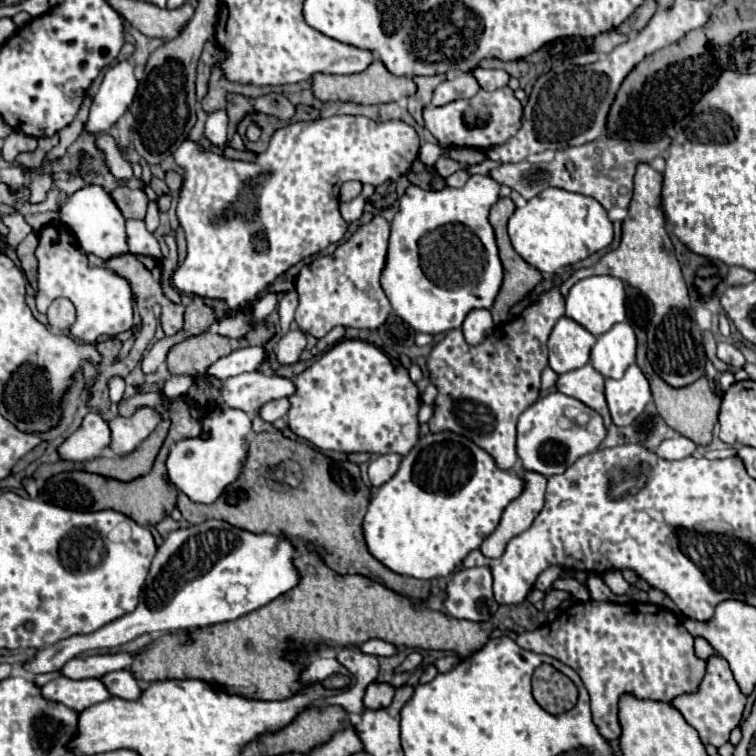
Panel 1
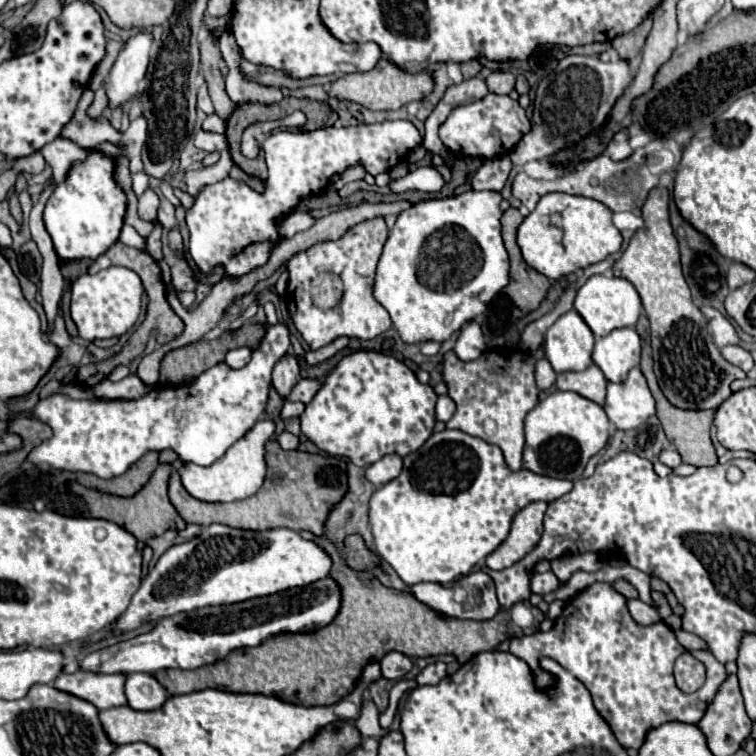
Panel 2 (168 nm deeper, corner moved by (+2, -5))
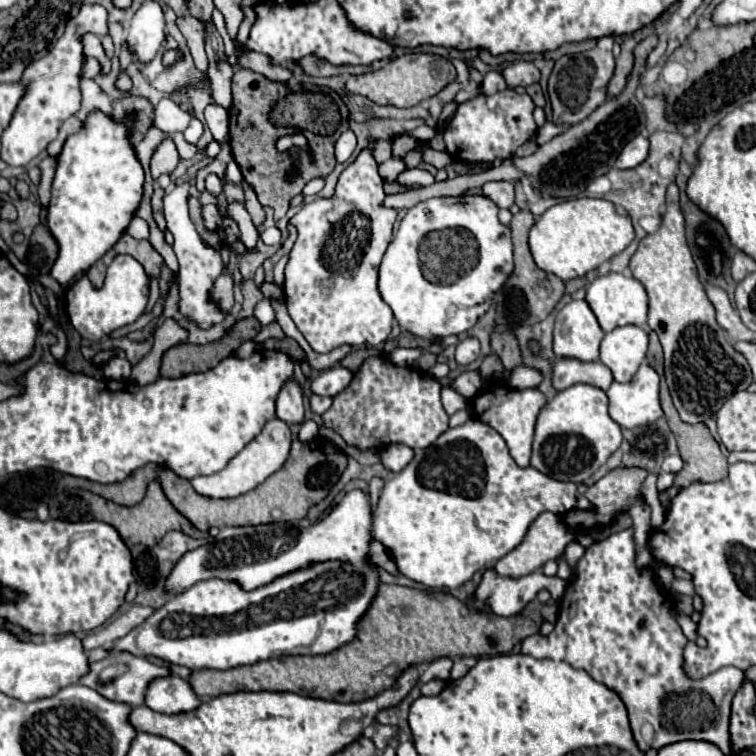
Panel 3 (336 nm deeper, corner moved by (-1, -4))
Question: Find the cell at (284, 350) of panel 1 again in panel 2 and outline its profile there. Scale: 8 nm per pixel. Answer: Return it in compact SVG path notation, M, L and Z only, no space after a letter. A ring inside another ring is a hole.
M283 357L273 371L273 387L281 399L287 399L295 383L299 381L299 365L295 357Z

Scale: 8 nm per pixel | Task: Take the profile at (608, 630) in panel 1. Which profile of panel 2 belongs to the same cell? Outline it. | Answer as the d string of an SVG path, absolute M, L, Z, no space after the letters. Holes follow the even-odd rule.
M595 581L593 585L587 585L575 597L571 597L563 607L561 617L555 619L555 625L551 631L547 631L547 633L537 631L533 635L525 635L519 639L515 637L515 639L511 639L509 651L527 663L539 661L541 657L549 657L549 659L557 661L559 665L563 665L567 671L571 671L591 691L595 707L609 721L617 741L623 747L633 747L633 749L639 749L645 741L645 735L663 723L681 721L681 723L697 725L701 721L701 717L705 715L709 703L717 695L721 683L727 679L725 665L721 665L709 651L699 649L699 661L703 661L707 667L707 679L699 691L683 693L675 685L673 663L681 653L685 653L685 647L675 639L673 631L665 623L653 623L649 627L639 627L633 621L633 617L629 615L627 597L623 597L619 591L615 591L613 583L605 583L605 581Z

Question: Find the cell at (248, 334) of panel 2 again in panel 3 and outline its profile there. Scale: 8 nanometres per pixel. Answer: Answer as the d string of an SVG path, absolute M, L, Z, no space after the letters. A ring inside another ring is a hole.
M244 318L242 324L234 324L232 330L210 344L178 344L170 348L162 358L162 376L164 378L180 378L192 372L206 372L214 368L220 360L228 358L236 352L242 340L252 340L260 330L260 322L252 318Z

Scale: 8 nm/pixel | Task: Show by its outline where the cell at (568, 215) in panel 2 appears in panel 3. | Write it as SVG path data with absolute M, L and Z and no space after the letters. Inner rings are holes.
M576 198L554 204L536 218L536 224L528 234L530 252L536 266L544 272L556 274L560 280L584 276L598 264L620 254L632 240L634 228L630 216L618 214L612 202L600 198Z

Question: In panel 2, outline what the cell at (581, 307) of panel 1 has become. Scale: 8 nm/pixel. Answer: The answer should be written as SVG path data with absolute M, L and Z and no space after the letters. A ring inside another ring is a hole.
M593 275L587 279L587 283L577 291L575 297L575 309L585 319L585 323L591 327L595 337L603 337L619 327L633 327L643 311L641 299L637 289L621 277L607 277L607 275Z

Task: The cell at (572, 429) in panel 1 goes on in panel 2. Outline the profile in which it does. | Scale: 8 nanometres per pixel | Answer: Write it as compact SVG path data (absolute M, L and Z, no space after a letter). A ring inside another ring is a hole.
M555 391L539 401L525 417L523 467L555 479L581 479L587 461L609 441L611 425L601 405L573 391Z

